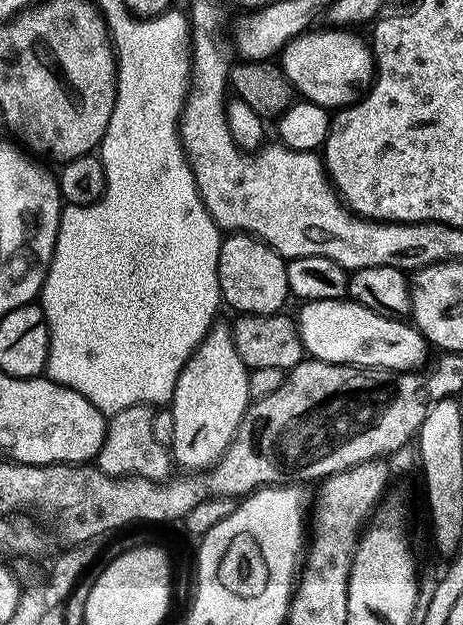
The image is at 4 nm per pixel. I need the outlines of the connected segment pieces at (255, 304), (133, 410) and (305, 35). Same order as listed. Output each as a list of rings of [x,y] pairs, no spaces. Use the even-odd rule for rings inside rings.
[[[230,232],[220,241],[218,250],[218,286],[220,298],[236,314],[274,314],[290,300],[286,282],[286,261],[274,249],[249,232]]]
[[[135,404],[111,413],[102,450],[96,455],[94,464],[111,476],[141,476],[159,481],[169,479],[174,472],[174,461],[170,449],[154,438],[153,409],[146,404]]]
[[[343,27],[320,28],[301,32],[300,35],[289,40],[278,53],[278,65],[280,71],[288,79],[293,89],[303,99],[309,100],[312,104],[317,104],[329,110],[339,110],[345,108],[347,104],[355,104],[356,101],[364,97],[365,92],[372,87],[372,81],[376,74],[376,61],[373,57],[371,47],[364,44],[355,36],[355,31],[343,32]]]

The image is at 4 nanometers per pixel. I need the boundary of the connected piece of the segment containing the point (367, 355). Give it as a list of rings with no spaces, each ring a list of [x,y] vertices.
[[[351,298],[310,300],[299,305],[298,327],[304,351],[311,359],[331,364],[353,364],[356,368],[386,368],[389,372],[419,369],[428,356],[429,341],[411,323],[383,316]]]

